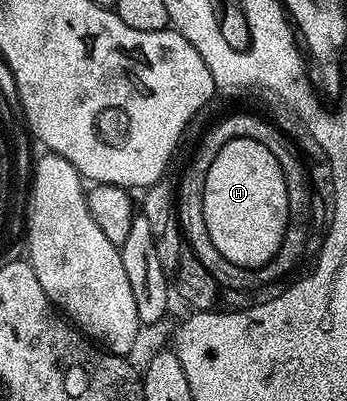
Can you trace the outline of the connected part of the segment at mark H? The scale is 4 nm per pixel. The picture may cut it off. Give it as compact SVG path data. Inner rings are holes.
M232 140L231 144L223 144L223 148L219 148L219 156L215 156L215 160L211 160L211 168L207 168L203 188L203 220L207 220L211 244L215 244L215 248L219 248L231 264L239 264L245 270L258 270L272 262L291 225L287 184L284 183L283 168L273 153L263 144L257 145L257 142Z

